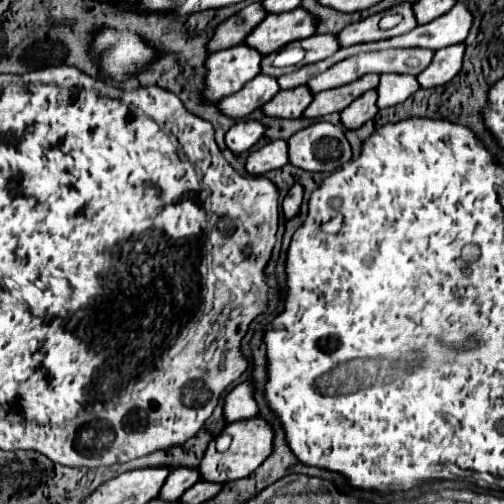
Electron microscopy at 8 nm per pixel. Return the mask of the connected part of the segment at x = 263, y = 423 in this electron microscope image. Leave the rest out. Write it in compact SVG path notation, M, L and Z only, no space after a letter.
M260 415L250 417L250 419L240 419L230 423L224 429L226 435L232 437L232 445L226 451L218 451L216 449L216 441L212 441L206 449L206 455L202 459L202 465L198 467L202 473L202 479L206 481L216 481L216 483L228 483L228 481L236 481L242 479L246 475L250 475L270 453L274 447L274 427Z

